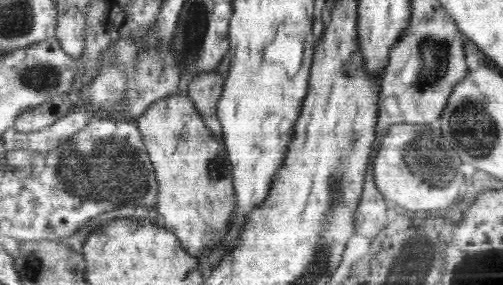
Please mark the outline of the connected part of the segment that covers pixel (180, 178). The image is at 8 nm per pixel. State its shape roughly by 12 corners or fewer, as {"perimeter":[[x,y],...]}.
{"perimeter":[[179,92],[136,121],[190,256],[237,212],[226,148]]}

